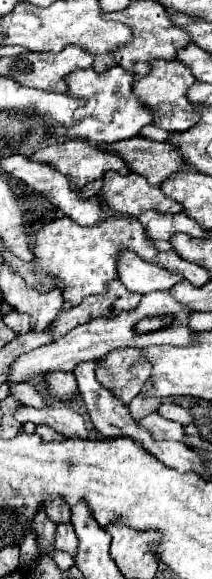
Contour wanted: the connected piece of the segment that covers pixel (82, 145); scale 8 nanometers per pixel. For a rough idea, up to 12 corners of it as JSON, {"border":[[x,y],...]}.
{"border":[[85,140],[47,144],[29,156],[61,172],[71,188],[125,162]]}

